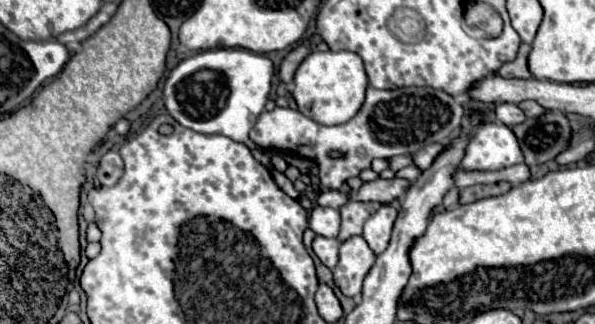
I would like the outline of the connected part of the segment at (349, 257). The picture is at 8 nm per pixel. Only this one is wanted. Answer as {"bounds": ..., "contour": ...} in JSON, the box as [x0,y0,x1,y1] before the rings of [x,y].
{"bounds":[334,236,376,298],"contour":[[[352,236],[340,244],[340,262],[334,268],[334,284],[344,296],[358,298],[362,292],[362,282],[372,268],[376,254],[362,236]]]}

